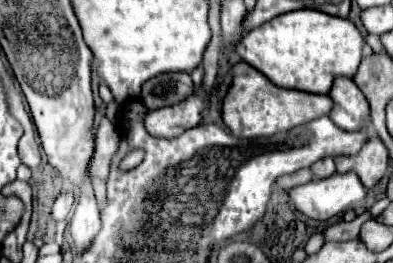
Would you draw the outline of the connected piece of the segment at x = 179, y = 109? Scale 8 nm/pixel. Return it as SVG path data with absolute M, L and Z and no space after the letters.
M194 94L176 106L146 112L144 116L146 130L150 132L150 136L156 138L180 136L184 130L194 128L202 122L204 106L206 106L204 98L200 94Z

